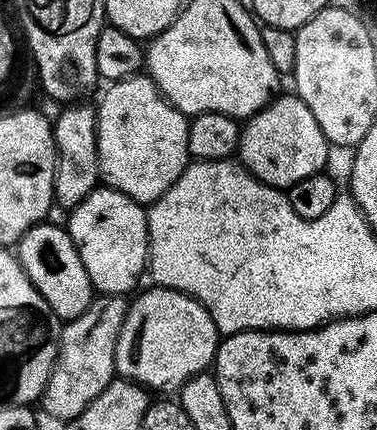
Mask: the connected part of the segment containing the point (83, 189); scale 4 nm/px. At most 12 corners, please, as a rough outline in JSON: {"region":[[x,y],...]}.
{"region":[[96,106],[54,118],[55,201],[74,209],[100,184]]}

